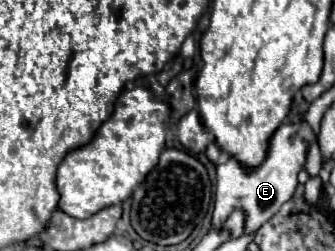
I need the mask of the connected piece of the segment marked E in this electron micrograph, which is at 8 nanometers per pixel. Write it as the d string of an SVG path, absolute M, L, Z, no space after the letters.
M299 118L291 124L283 124L275 130L275 134L269 138L267 156L259 166L247 168L241 162L237 162L233 156L229 156L227 162L221 162L217 166L215 206L213 206L213 216L211 216L209 228L221 230L233 210L241 210L245 214L243 234L253 234L267 220L271 220L279 212L279 208L293 196L293 192L297 188L297 174L305 166L309 144L313 140L315 140L315 134L311 132L311 126L305 122L305 118Z

